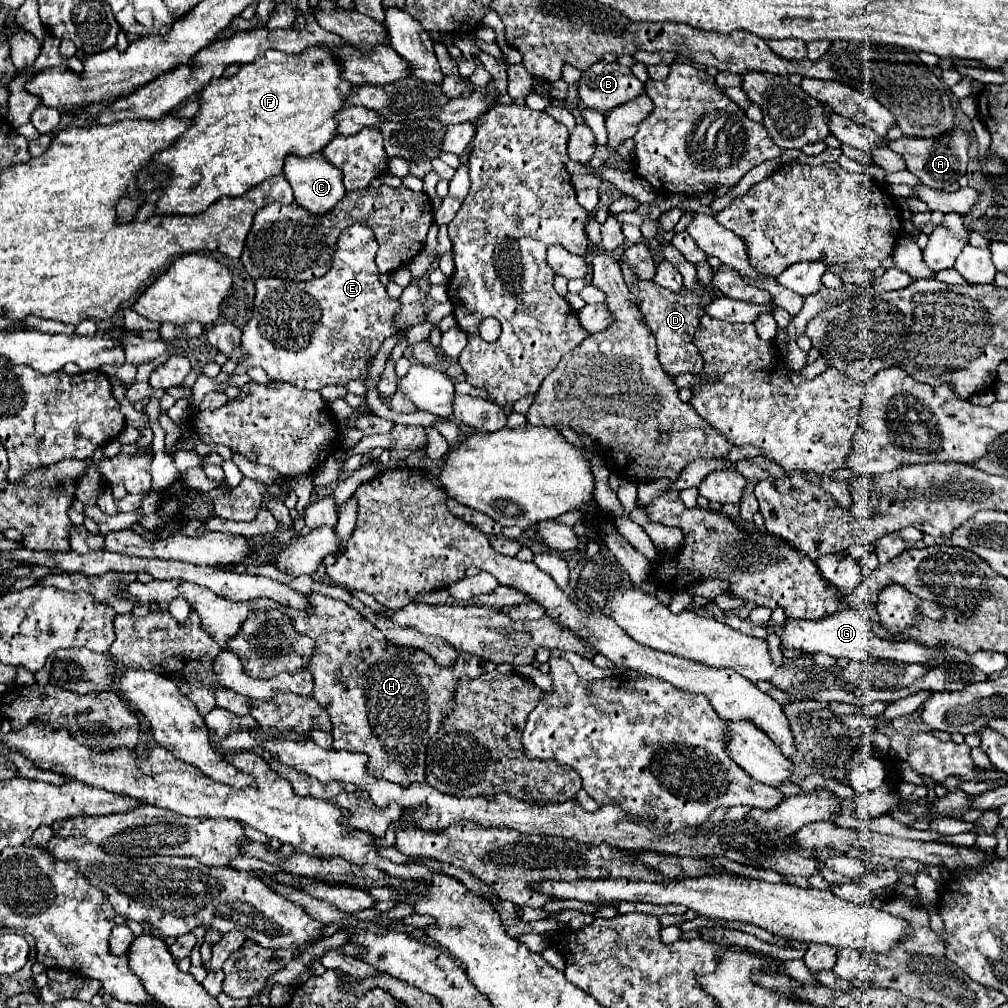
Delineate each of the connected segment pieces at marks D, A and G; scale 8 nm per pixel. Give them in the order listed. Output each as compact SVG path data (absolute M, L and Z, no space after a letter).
M638 278L632 280L630 292L638 300L638 306L644 314L644 322L648 324L648 328L656 336L658 356L660 356L660 364L662 364L664 372L670 374L670 376L678 376L678 374L686 374L686 372L698 374L702 370L702 358L698 356L698 352L692 344L692 336L694 336L694 332L700 324L700 318L704 316L702 308L710 300L714 300L714 296L698 296L698 294L688 292L688 290L682 290L680 294L674 294L666 288L660 288L654 282L638 280Z
M956 124L950 132L946 132L942 136L934 136L934 138L908 138L908 136L902 136L900 140L890 140L888 148L898 152L904 158L906 168L912 174L916 174L922 180L922 184L926 184L930 188L936 188L936 190L944 190L944 188L952 186L954 182L958 182L958 178L962 174L966 174L970 132L962 124Z
M838 610L826 618L820 618L820 620L796 620L796 618L786 618L786 624L780 626L776 622L768 622L766 626L758 627L752 620L742 620L740 616L736 614L726 614L724 616L724 622L728 626L732 626L734 630L740 630L748 636L766 639L768 638L768 632L774 632L780 640L782 640L782 648L786 650L800 650L800 652L808 652L808 654L816 654L816 652L822 652L822 654L830 654L834 658L848 658L848 660L868 660L868 658L888 658L888 660L898 660L898 662L918 662L918 664L928 664L930 660L934 660L934 656L946 656L946 658L952 658L952 660L960 660L960 662L968 662L976 668L980 668L984 674L994 674L994 672L1000 672L1006 668L1006 654L998 654L998 652L976 652L976 654L964 654L962 650L958 648L952 648L952 646L944 646L942 650L932 650L932 648L926 648L914 640L908 640L908 642L896 642L896 640L882 640L878 638L872 628L870 628L870 622L868 622L868 616L862 616L860 612L854 612L854 610Z

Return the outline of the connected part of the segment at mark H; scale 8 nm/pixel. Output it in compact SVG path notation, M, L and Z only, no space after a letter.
M311 594L308 596L310 610L298 609L274 604L274 610L289 616L292 626L296 628L296 636L308 636L316 642L314 652L308 660L308 670L314 678L314 700L330 714L332 720L332 736L334 750L352 750L364 752L368 756L366 770L370 776L396 782L396 784L414 784L424 780L424 760L426 760L426 744L442 726L442 720L454 710L454 692L462 678L474 680L488 672L488 662L480 656L458 650L456 662L452 666L440 666L428 652L420 648L396 646L390 644L384 634L364 620L354 608L344 602L338 602L328 596Z

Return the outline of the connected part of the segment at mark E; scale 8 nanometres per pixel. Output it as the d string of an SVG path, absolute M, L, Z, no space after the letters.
M354 224L350 228L346 228L340 238L338 238L338 250L336 250L336 256L334 256L334 262L332 262L332 268L322 276L322 278L316 278L316 280L310 280L310 282L288 282L288 280L280 280L280 278L256 278L256 298L254 298L254 316L250 318L250 322L242 328L242 342L240 342L240 352L244 354L244 358L240 360L238 364L238 372L236 374L246 374L250 368L264 368L266 374L276 380L276 382L290 382L298 388L304 388L304 390L320 390L322 386L326 384L338 384L338 386L344 386L346 382L350 380L364 380L366 378L366 364L374 358L374 354L378 352L378 348L382 346L382 342L396 334L394 330L394 314L398 312L398 306L400 302L398 300L390 300L388 294L386 294L386 286L380 284L380 272L376 268L376 262L374 262L374 256L378 252L378 244L376 244L376 238L372 234L370 228L362 226L362 224Z

